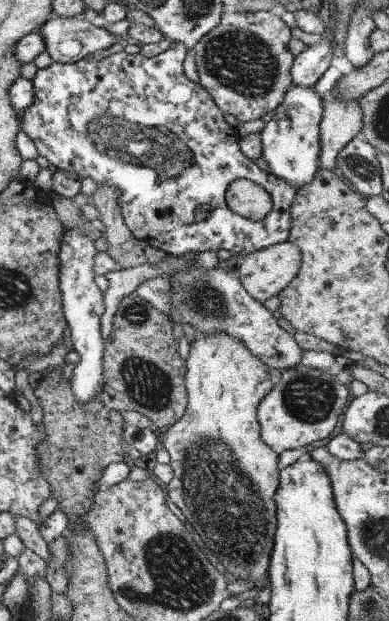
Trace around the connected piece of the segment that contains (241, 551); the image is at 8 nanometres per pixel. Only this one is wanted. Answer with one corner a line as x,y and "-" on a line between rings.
215,332
214,334
197,333
194,341
190,343
189,356
185,360
185,364
185,386
188,392
187,410
185,410
185,414
175,424
172,424
164,430
162,442
160,443
170,455
169,466
171,466
174,473
172,480
167,484
167,495
171,502
181,510
183,516
185,516
189,524
195,529
195,532
199,534
206,548
211,550
215,558
223,564
227,572
227,577
233,581
243,580
243,582
247,582
247,580
251,580
253,582
253,588
265,589
269,586
269,574
267,574
267,570
269,568
276,533
277,520
274,496
276,490
279,488
280,470
278,466
278,454
261,440
261,434
259,434
260,424
257,420
257,406
271,392
275,378
269,374
268,370
270,368
267,364
261,362
255,354
251,354
251,350
239,338
231,338
231,336
227,336
223,332

